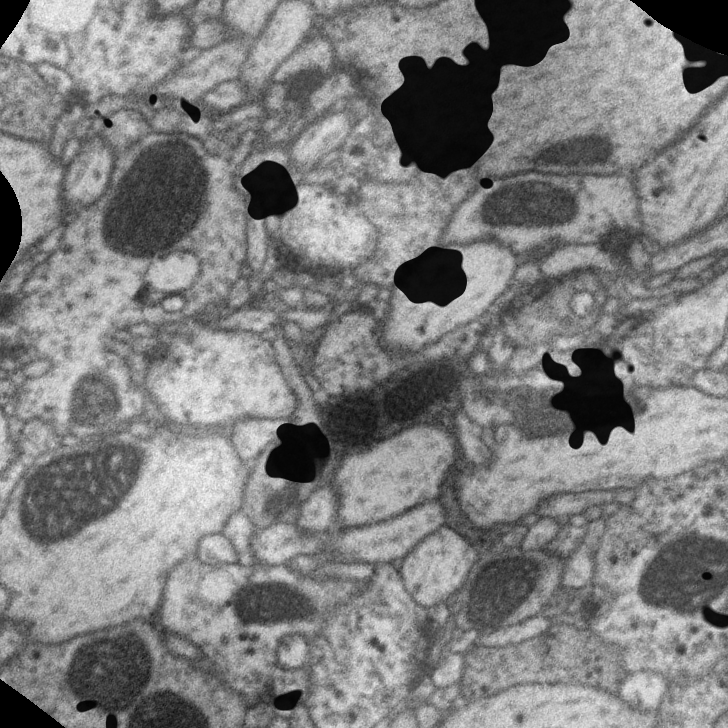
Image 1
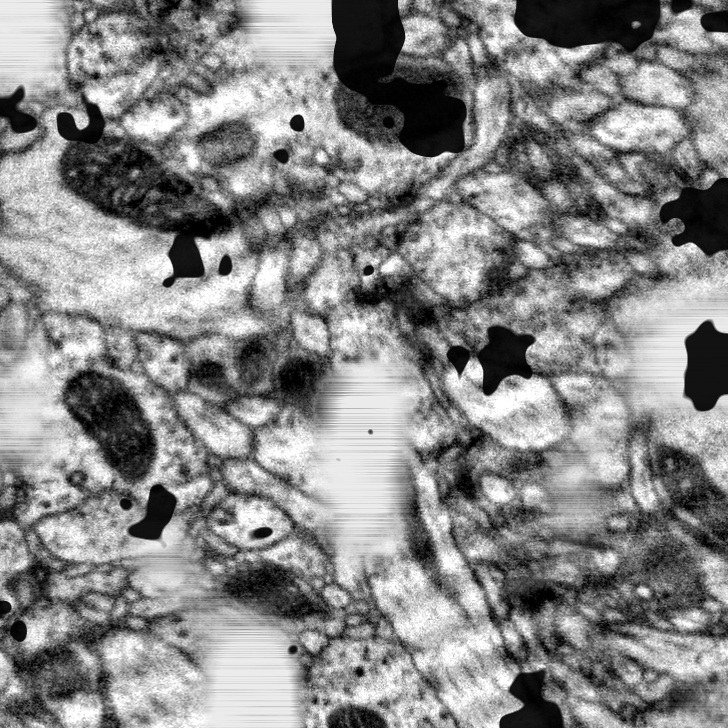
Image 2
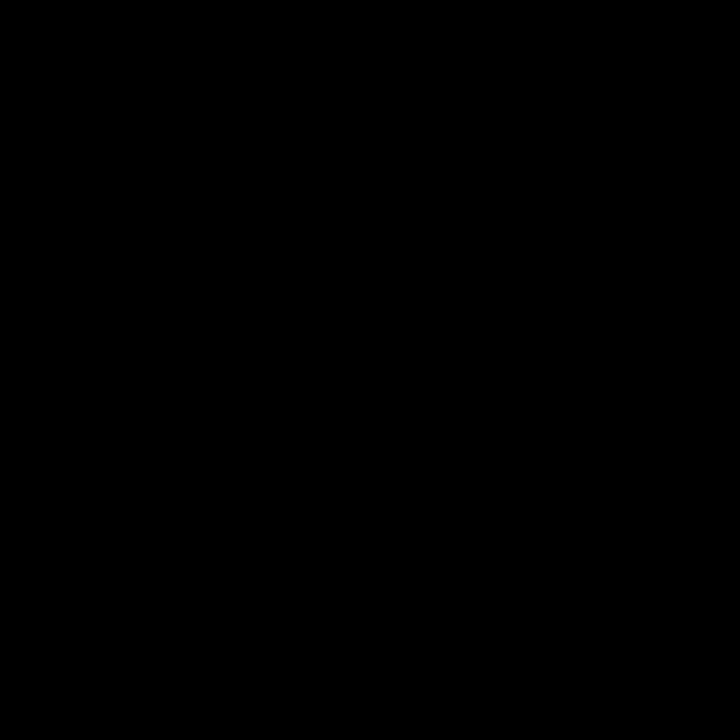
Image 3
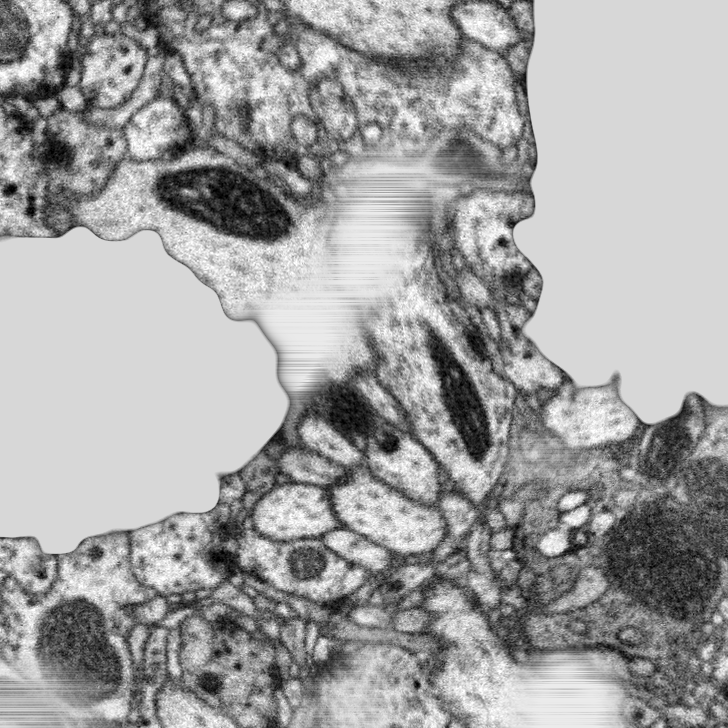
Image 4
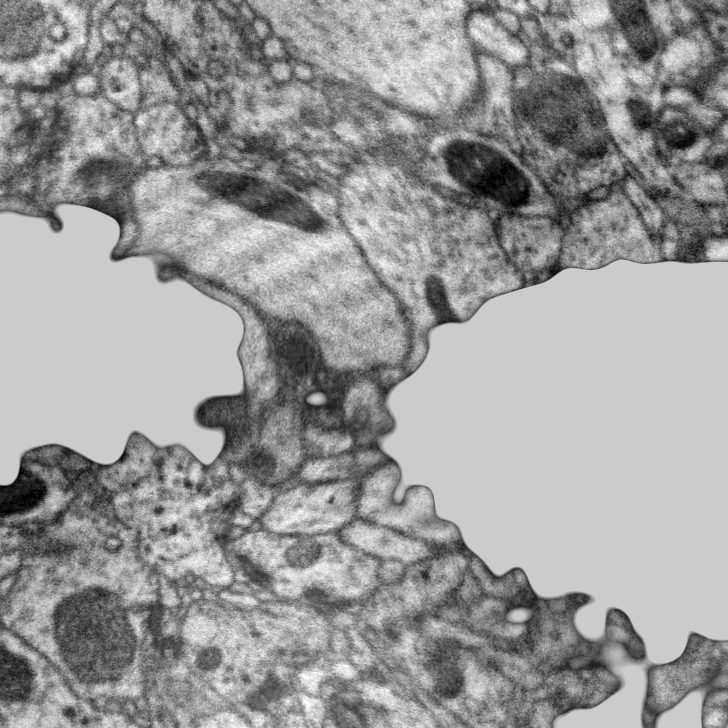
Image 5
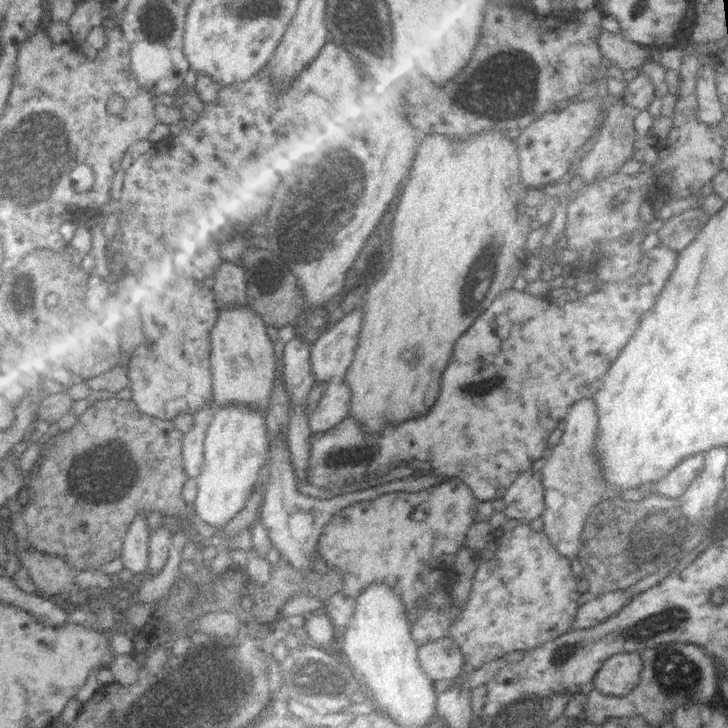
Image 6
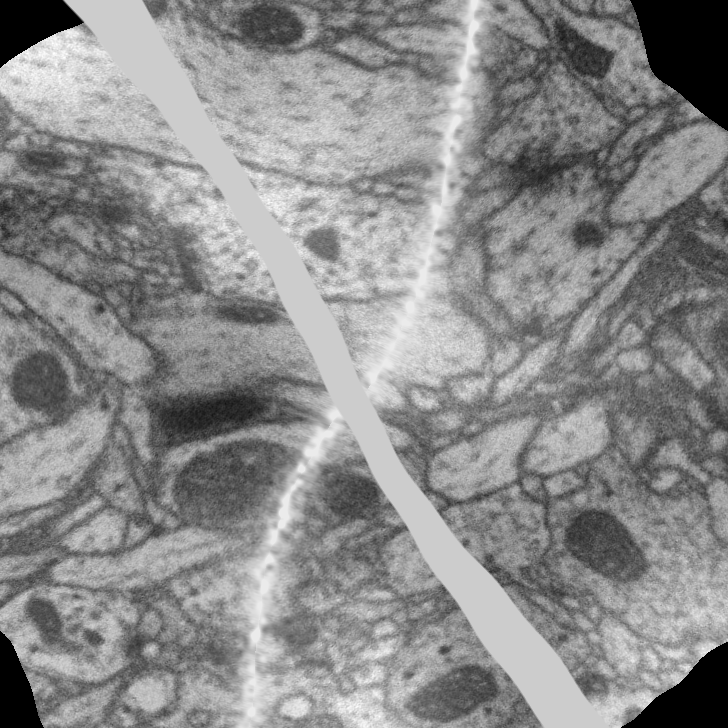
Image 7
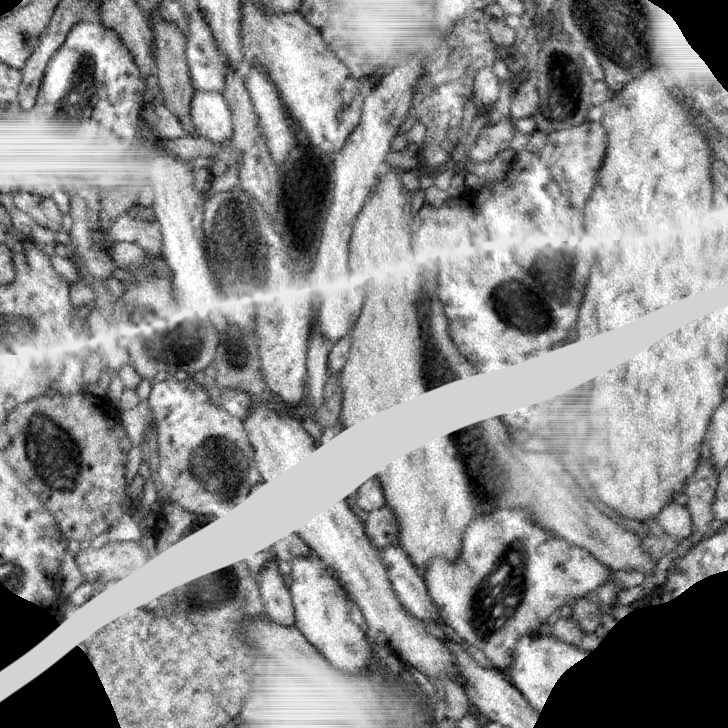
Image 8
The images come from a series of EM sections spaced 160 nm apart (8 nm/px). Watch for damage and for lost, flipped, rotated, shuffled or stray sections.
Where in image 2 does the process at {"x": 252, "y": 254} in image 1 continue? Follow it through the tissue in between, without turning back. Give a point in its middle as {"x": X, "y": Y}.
{"x": 492, "y": 103}

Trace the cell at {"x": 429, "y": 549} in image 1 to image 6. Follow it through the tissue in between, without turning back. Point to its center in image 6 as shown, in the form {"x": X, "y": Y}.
{"x": 242, "y": 358}

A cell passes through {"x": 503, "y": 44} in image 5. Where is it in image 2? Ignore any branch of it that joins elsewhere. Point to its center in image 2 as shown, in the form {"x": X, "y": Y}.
{"x": 424, "y": 36}

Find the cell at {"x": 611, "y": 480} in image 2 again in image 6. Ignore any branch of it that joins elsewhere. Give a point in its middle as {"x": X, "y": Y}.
{"x": 441, "y": 661}

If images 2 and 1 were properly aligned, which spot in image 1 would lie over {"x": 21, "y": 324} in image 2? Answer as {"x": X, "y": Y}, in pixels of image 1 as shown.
{"x": 158, "y": 626}

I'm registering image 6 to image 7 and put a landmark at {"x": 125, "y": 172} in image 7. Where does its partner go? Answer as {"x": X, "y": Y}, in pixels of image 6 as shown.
{"x": 653, "y": 274}

